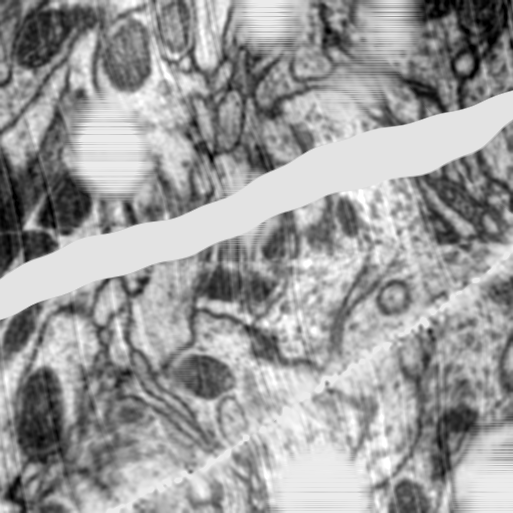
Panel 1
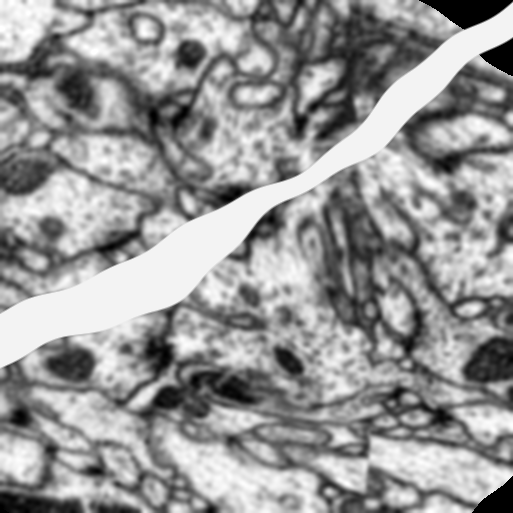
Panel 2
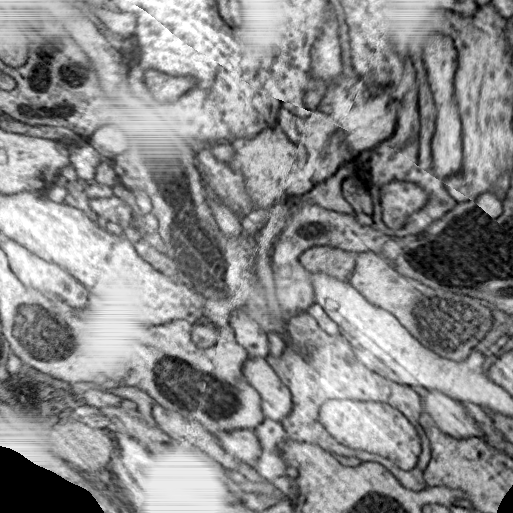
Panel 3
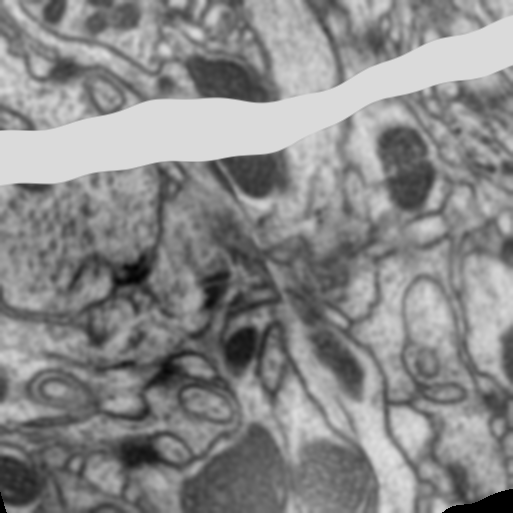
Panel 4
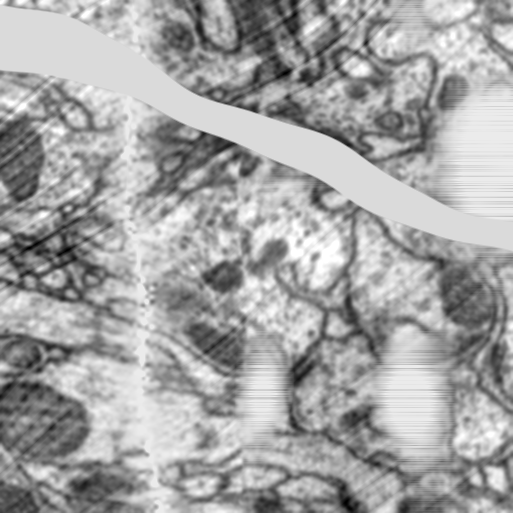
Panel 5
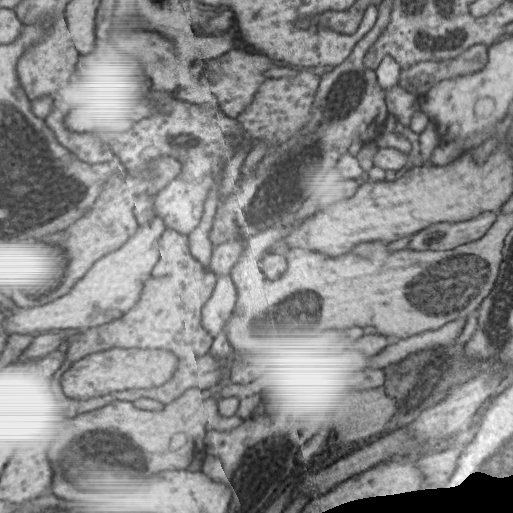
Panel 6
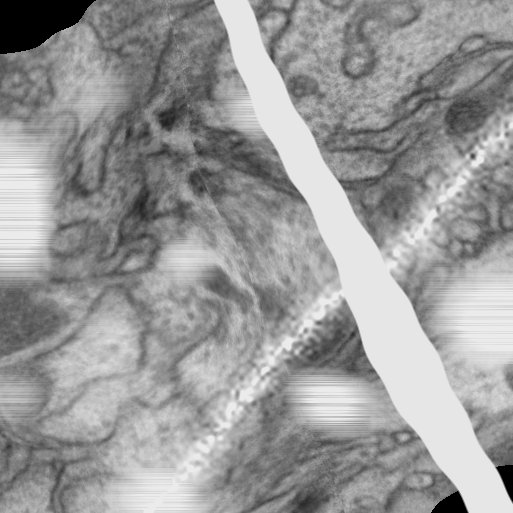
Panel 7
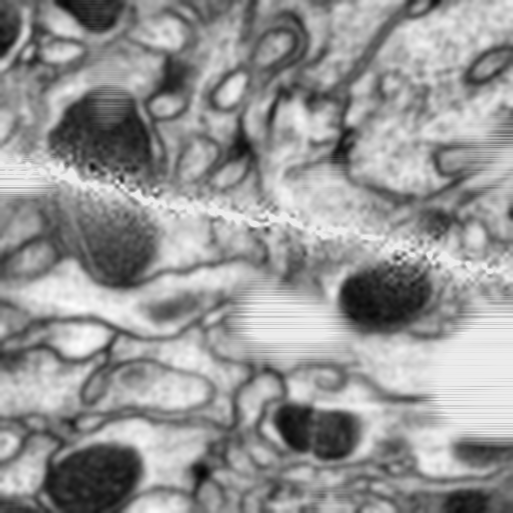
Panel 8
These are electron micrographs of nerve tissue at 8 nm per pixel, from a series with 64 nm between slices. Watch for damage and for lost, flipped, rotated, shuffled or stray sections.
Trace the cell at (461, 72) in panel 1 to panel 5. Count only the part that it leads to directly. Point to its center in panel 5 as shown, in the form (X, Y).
(71, 114)

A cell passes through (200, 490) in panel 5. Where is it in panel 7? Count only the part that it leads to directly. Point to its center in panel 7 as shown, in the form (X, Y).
(347, 458)

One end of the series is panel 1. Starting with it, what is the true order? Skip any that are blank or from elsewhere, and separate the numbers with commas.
1, 2, 5, 7, 6, 3, 8, 4

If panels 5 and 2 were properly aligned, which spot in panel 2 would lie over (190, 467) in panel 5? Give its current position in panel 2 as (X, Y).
(167, 476)

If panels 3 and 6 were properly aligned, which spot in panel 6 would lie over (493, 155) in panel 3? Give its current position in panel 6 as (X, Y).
(45, 59)

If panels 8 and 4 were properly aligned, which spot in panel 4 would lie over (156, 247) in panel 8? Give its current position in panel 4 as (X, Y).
(316, 445)

